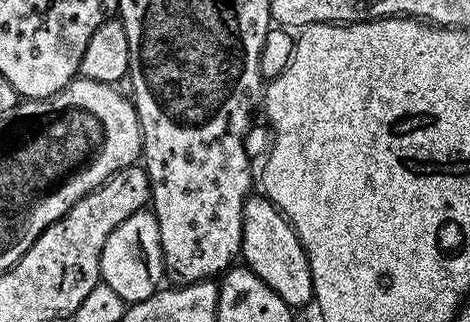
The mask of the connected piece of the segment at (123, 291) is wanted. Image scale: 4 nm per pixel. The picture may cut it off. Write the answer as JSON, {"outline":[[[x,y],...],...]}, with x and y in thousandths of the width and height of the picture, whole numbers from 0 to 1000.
{"outline":[[[300,655],[277,668],[243,717],[234,717],[234,742],[226,742],[226,767],[217,767],[217,804],[213,807],[213,870],[243,901],[266,941],[319,929],[334,898],[343,894],[340,873],[353,860],[349,832],[349,795],[345,792],[345,742],[336,730],[336,680],[319,655]]]}

